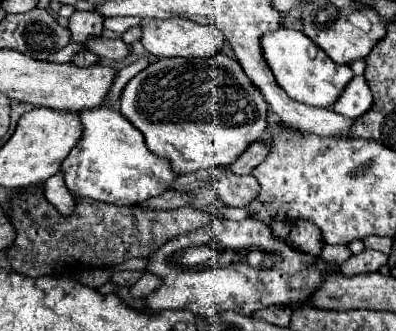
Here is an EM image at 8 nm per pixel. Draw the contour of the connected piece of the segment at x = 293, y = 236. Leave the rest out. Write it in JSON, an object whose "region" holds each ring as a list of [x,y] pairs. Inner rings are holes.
{"region":[[[296,219],[290,223],[290,235],[286,243],[315,257],[320,256],[324,245],[320,229],[304,219]]]}

